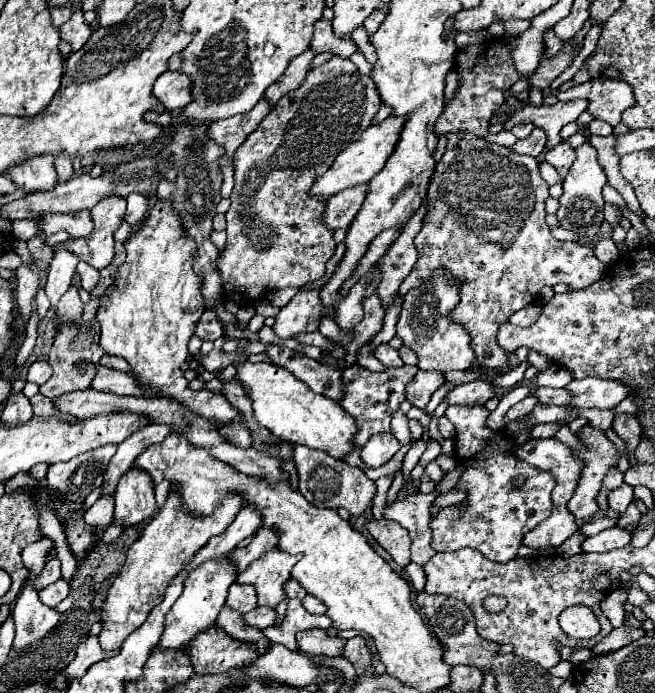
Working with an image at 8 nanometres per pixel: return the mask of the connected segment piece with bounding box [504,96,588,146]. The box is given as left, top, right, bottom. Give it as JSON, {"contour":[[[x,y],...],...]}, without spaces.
{"contour":[[[510,96],[506,104],[514,110],[512,116],[506,120],[504,130],[510,130],[512,126],[518,124],[534,124],[546,132],[550,138],[550,146],[556,146],[562,142],[560,138],[560,128],[568,122],[574,122],[584,110],[586,110],[586,100],[574,100],[574,102],[556,102],[552,106],[532,106],[516,96]]]}

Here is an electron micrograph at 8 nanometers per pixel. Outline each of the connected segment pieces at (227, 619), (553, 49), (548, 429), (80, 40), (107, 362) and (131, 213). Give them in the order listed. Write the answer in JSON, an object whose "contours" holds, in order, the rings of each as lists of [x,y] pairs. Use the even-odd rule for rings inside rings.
{"contours":[[[[222,608],[220,616],[216,620],[216,626],[222,628],[230,638],[238,640],[238,642],[248,642],[248,644],[256,644],[256,652],[258,656],[264,656],[270,650],[270,640],[264,636],[262,630],[258,628],[250,628],[240,620],[238,612],[232,612],[230,608]]],[[[549,29],[544,34],[545,54],[548,58],[555,56],[562,48],[562,41],[555,35],[553,29]]],[[[554,422],[554,424],[536,424],[530,432],[532,438],[554,438],[554,432],[558,428],[560,422]]],[[[74,12],[70,16],[70,20],[60,26],[60,38],[72,46],[72,52],[78,52],[86,44],[86,40],[90,38],[90,34],[92,34],[92,30],[84,22],[82,12]]],[[[103,355],[100,360],[100,364],[102,366],[107,366],[107,367],[111,367],[111,368],[123,371],[129,375],[131,373],[131,368],[129,366],[129,364],[123,358]]],[[[140,194],[128,196],[128,210],[126,210],[124,220],[130,226],[136,226],[136,224],[140,224],[146,218],[146,214],[148,214],[148,198],[140,196]]]]}

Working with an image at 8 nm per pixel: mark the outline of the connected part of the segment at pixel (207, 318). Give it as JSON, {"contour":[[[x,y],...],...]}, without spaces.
{"contour":[[[204,312],[202,318],[200,318],[198,324],[196,324],[194,336],[198,336],[198,338],[204,340],[204,342],[214,342],[214,340],[220,338],[222,334],[224,334],[224,330],[222,330],[222,324],[218,322],[216,314],[214,314],[214,312]]]}

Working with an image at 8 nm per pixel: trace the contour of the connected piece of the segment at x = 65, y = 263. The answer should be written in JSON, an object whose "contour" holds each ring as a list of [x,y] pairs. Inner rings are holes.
{"contour":[[[64,248],[56,250],[52,264],[50,264],[48,280],[44,286],[46,296],[50,300],[50,308],[54,308],[58,304],[58,300],[62,298],[62,294],[70,288],[72,276],[76,272],[76,264],[78,264],[78,258],[72,256],[72,252],[68,252]]]}

